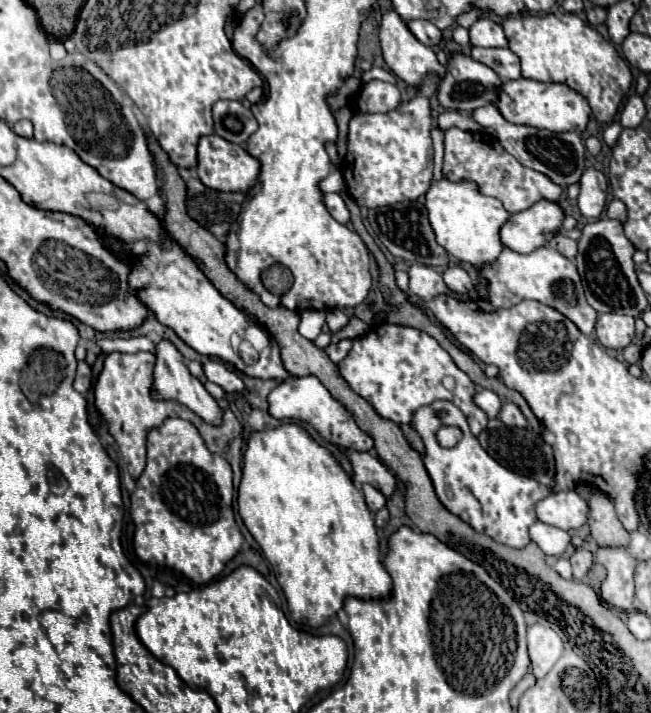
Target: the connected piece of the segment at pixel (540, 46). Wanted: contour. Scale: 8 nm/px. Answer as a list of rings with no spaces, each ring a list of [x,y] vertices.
[[[566,11],[544,13],[544,15],[526,15],[526,17],[504,17],[500,25],[506,33],[508,49],[514,51],[520,59],[522,77],[542,81],[542,83],[550,83],[550,81],[564,83],[588,99],[588,103],[592,107],[592,115],[598,121],[610,123],[614,119],[624,95],[628,93],[628,89],[632,85],[632,73],[630,73],[626,61],[616,53],[614,45],[608,43],[592,25],[588,25],[576,13],[566,13]]]

